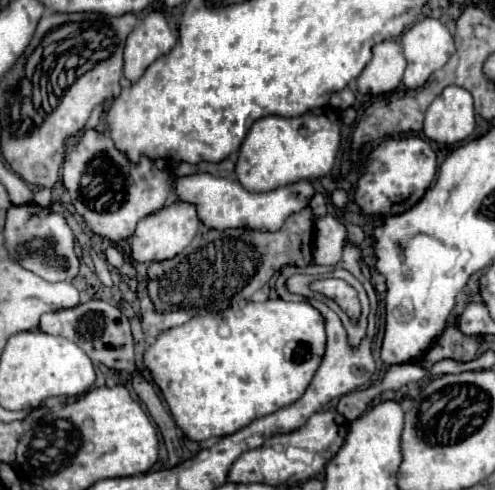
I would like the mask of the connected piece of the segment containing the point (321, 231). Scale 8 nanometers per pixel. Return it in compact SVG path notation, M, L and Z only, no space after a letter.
M326 215L316 221L314 263L336 265L346 245L348 245L348 229L338 219Z

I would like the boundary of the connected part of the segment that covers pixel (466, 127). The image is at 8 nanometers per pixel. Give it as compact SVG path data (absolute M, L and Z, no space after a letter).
M446 87L424 115L424 135L436 143L458 143L476 127L472 95L462 87Z

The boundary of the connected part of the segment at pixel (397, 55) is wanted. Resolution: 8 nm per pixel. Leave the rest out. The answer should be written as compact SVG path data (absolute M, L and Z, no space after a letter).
M382 41L372 51L372 61L358 77L358 91L362 95L390 93L400 85L406 69L402 45L398 41Z

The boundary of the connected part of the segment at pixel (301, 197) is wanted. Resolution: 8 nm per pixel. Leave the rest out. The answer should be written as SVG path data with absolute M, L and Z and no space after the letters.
M196 173L196 175L180 177L174 185L174 193L178 203L192 203L198 211L198 219L210 229L252 227L262 231L276 231L284 225L284 221L292 213L304 209L310 203L314 189L308 181L300 181L288 187L278 187L276 191L268 191L268 193L250 193L244 191L244 187L240 187L240 183L232 179L214 177L208 173Z

